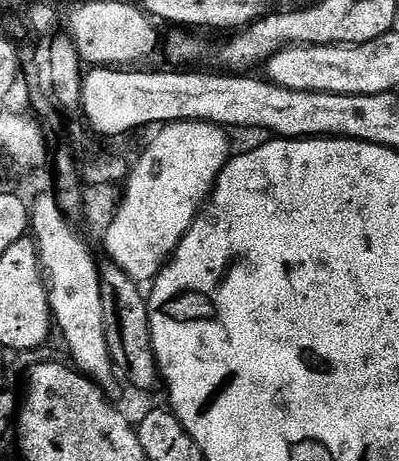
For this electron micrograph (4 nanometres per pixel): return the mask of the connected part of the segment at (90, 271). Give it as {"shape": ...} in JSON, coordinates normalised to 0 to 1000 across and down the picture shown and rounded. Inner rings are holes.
{"shape":[[[135,423],[98,425],[73,443],[73,503],[88,525],[88,540],[98,553],[98,577],[113,592],[118,644],[128,657],[135,701],[143,720],[158,727],[168,755],[178,761],[185,796],[213,816],[236,824],[251,842],[278,846],[288,833],[291,792],[278,787],[278,761],[268,748],[263,725],[263,681],[253,655],[253,612],[248,610],[251,579],[241,573],[216,529],[188,505],[180,479],[148,451]]]}

